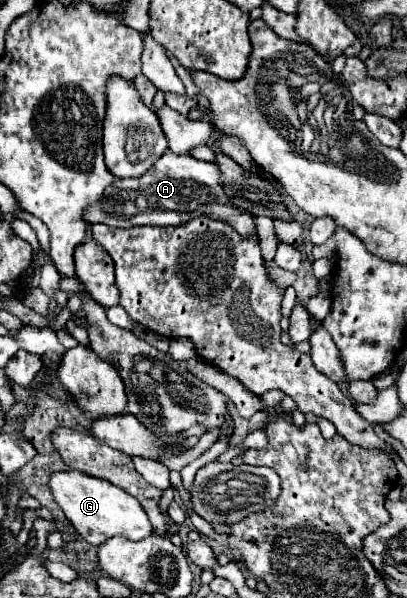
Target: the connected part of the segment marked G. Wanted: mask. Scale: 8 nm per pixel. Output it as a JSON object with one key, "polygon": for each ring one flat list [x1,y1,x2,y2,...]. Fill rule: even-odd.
{"polygon":[[64,470,64,472,52,472,48,486,54,502,60,506,66,520,74,526,78,536,88,544,100,546,104,540,116,534,128,536,130,540,142,540,152,534,148,516,146,512,142,512,138,500,134,500,134,496,122,492,122,488,102,478,94,478,78,470]]}

